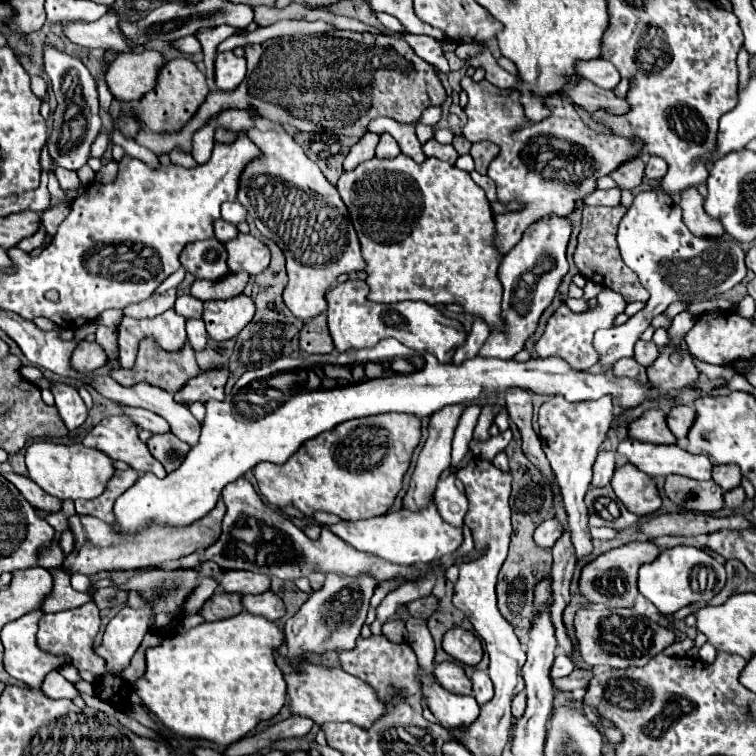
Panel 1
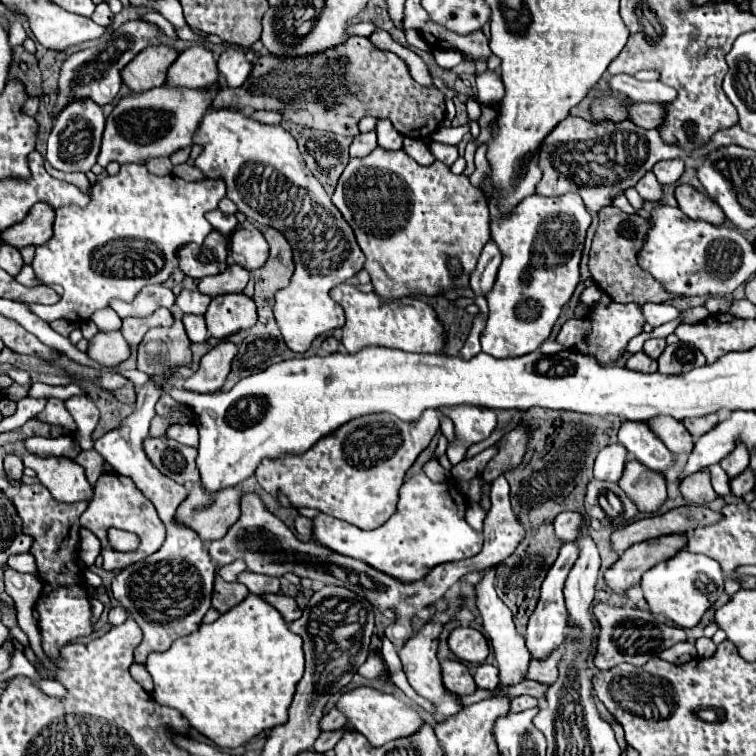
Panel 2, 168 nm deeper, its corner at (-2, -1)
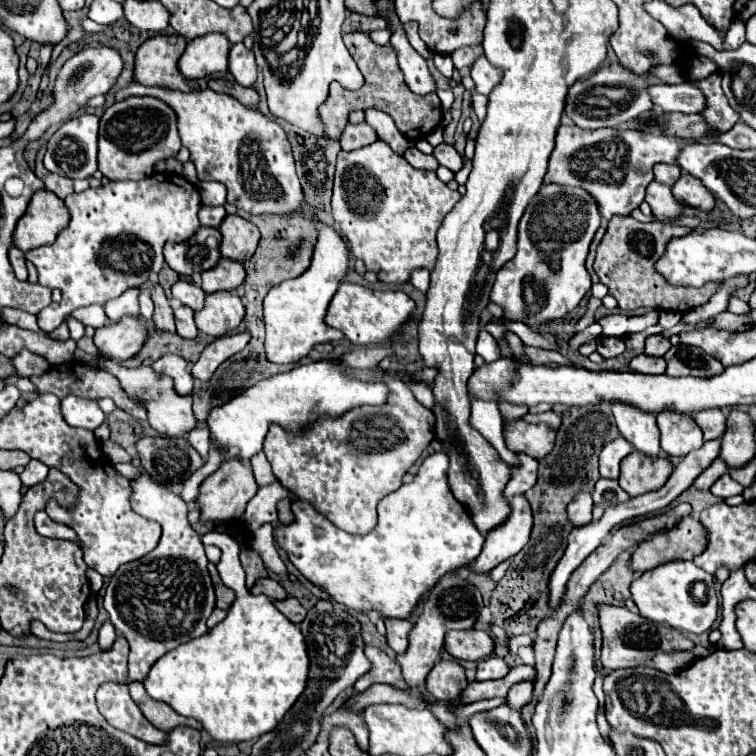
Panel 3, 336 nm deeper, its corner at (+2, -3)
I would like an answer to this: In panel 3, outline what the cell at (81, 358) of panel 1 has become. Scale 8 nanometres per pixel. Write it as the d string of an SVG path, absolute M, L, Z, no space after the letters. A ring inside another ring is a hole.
M122 317L118 323L100 327L94 333L94 345L110 359L126 361L134 357L146 341L146 321L140 317Z

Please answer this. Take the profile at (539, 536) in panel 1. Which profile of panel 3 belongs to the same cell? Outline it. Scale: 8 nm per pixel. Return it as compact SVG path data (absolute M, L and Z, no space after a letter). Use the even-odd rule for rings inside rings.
M578 493L574 497L574 501L566 507L568 513L568 521L574 527L582 527L586 523L592 521L592 497L590 493Z

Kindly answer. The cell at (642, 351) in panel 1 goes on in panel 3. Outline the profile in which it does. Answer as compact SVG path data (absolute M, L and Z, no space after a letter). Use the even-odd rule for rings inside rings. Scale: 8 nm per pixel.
M652 335L646 339L646 347L644 353L646 355L654 355L654 357L662 357L666 351L670 349L670 341L662 335Z

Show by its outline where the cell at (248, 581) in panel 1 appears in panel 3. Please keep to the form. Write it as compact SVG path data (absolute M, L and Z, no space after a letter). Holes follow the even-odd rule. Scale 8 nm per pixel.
M266 577L266 579L258 579L256 585L252 585L250 593L252 593L252 595L264 593L264 595L268 595L270 599L284 599L284 597L286 597L286 591L282 589L282 585L280 585L278 581L270 579L270 577Z

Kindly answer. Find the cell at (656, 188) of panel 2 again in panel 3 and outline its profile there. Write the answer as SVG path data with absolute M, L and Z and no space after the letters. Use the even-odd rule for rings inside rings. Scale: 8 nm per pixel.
M652 181L646 187L646 201L658 219L676 219L680 215L680 203L674 199L668 185Z

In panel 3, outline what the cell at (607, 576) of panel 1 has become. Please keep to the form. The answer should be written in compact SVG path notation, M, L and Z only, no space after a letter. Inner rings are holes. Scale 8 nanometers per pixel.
M684 517L670 533L648 537L630 555L628 567L634 573L644 573L672 559L692 559L706 547L706 531L694 517Z

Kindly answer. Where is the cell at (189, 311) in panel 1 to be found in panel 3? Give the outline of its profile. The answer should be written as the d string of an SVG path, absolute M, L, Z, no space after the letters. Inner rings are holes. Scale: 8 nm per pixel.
M178 281L172 285L172 297L194 311L200 311L204 307L206 293L192 281Z

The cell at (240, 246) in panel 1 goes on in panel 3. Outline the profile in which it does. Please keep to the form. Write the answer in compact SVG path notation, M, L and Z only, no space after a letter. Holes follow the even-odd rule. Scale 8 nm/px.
M228 215L226 221L220 225L222 243L220 253L222 257L228 257L232 261L248 261L260 241L260 231L250 221L242 219L240 215Z

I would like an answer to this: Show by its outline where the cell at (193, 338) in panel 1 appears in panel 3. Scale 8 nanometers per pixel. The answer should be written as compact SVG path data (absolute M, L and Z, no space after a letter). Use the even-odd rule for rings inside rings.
M180 305L176 311L174 311L174 317L176 317L176 333L184 339L196 339L196 325L194 325L194 311L190 307L184 307Z

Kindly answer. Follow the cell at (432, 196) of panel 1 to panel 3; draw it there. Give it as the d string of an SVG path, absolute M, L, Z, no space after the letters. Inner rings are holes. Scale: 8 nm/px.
M376 141L356 151L340 151L334 177L332 195L332 215L346 237L354 257L362 259L366 269L376 273L382 283L400 285L408 283L416 269L434 269L436 263L436 231L440 229L444 217L452 211L452 205L460 201L460 193L448 189L436 175L436 171L414 169L402 155L396 155L384 141Z

